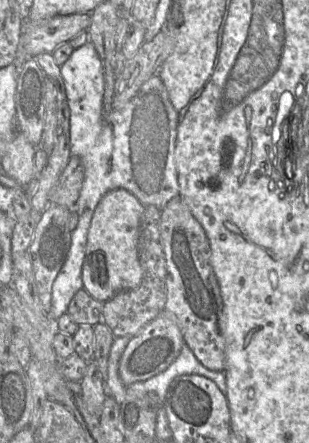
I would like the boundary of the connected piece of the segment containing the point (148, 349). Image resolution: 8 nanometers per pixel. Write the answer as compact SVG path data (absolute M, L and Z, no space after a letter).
M163 311L130 339L119 362L121 380L128 386L163 372L180 354L184 344L183 334L178 324L167 311Z

